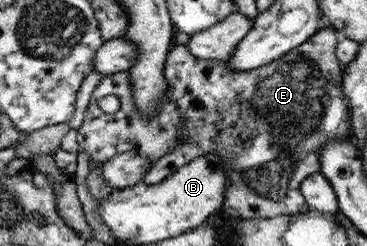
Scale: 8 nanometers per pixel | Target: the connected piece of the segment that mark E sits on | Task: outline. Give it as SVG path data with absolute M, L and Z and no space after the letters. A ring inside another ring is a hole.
M319 28L311 39L291 52L249 71L233 71L226 61L202 60L192 54L188 44L177 44L168 54L164 71L168 84L173 87L173 99L183 117L176 137L178 143L170 156L162 156L152 165L142 183L156 185L191 161L212 154L229 158L224 159L224 173L229 175L226 175L228 189L225 190L221 211L231 219L269 219L286 214L307 214L310 208L303 195L303 182L322 169L322 150L330 142L341 141L351 127L349 105L343 101L344 69L336 56L339 40L340 34L333 28Z

